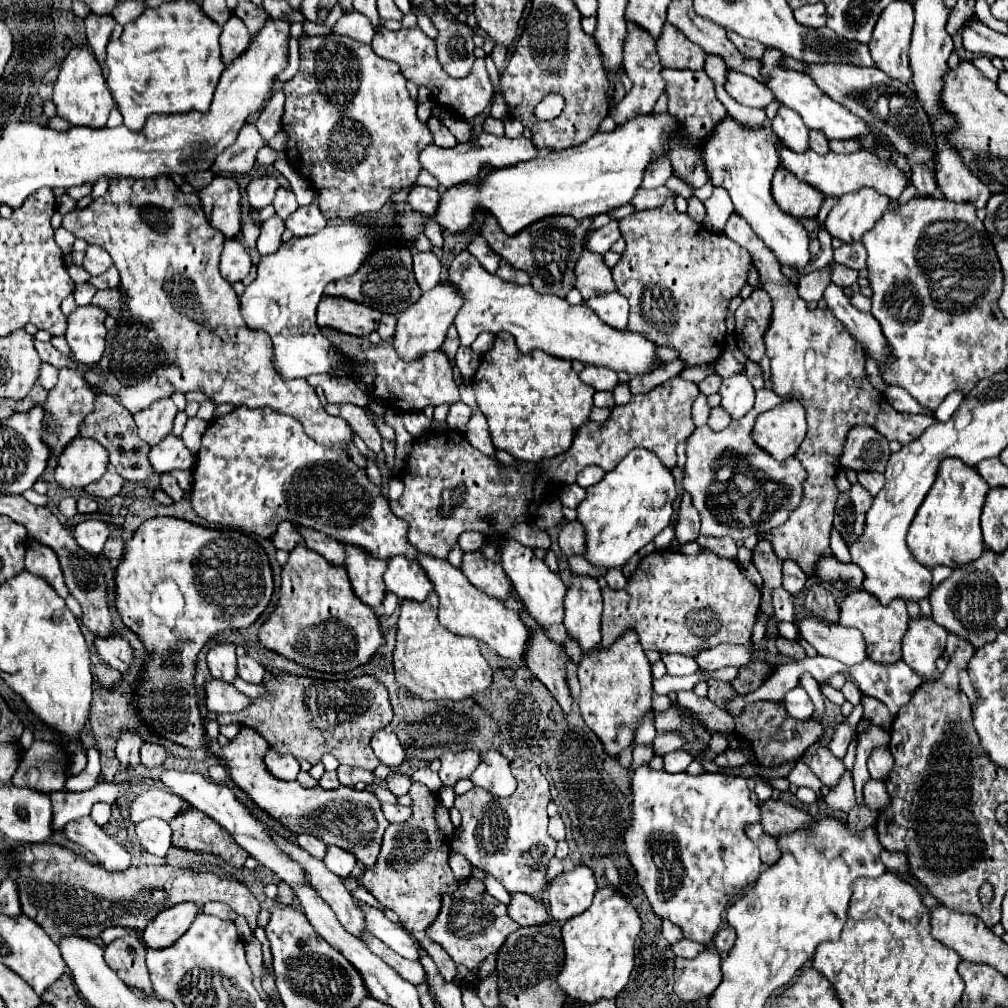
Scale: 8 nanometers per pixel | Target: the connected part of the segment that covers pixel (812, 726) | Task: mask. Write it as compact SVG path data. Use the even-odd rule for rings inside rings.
M775 701L751 703L739 715L733 715L733 719L735 719L735 733L739 735L739 739L751 745L757 761L765 767L775 767L775 765L799 759L803 751L809 745L813 745L823 733L823 727L819 721L815 721L813 717L805 721L797 721L787 713L783 703L775 703Z

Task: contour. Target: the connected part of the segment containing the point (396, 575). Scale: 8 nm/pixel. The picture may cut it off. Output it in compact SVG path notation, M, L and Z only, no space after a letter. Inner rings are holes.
M397 555L389 561L383 579L387 589L401 599L423 601L427 593L433 591L433 583L427 577L425 569L417 561L407 559L405 555Z

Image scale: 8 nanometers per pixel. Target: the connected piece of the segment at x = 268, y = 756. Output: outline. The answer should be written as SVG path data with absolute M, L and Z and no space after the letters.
M269 749L265 753L265 765L267 771L283 781L295 781L297 773L299 773L299 761L293 755L283 755L277 753L275 749Z

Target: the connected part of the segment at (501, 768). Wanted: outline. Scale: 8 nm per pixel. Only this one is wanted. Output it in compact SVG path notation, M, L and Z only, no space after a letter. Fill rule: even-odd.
M495 749L483 753L479 767L471 775L471 781L499 797L507 797L515 791L515 777L509 761Z

